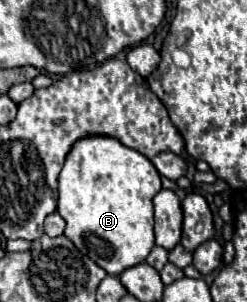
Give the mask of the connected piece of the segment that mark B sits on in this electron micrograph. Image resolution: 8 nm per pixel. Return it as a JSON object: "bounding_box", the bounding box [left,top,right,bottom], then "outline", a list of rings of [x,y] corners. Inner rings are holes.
{"bounding_box":[57,135,161,275],"outline":[[[87,135],[73,143],[57,187],[57,213],[67,221],[65,237],[87,257],[91,257],[109,275],[121,275],[127,267],[143,263],[155,245],[153,235],[153,197],[161,191],[161,177],[153,163],[139,151],[123,145],[109,135]]]}

